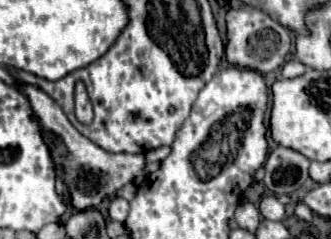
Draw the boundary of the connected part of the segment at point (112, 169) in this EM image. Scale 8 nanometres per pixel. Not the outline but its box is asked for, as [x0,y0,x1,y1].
[19,85,145,211]

